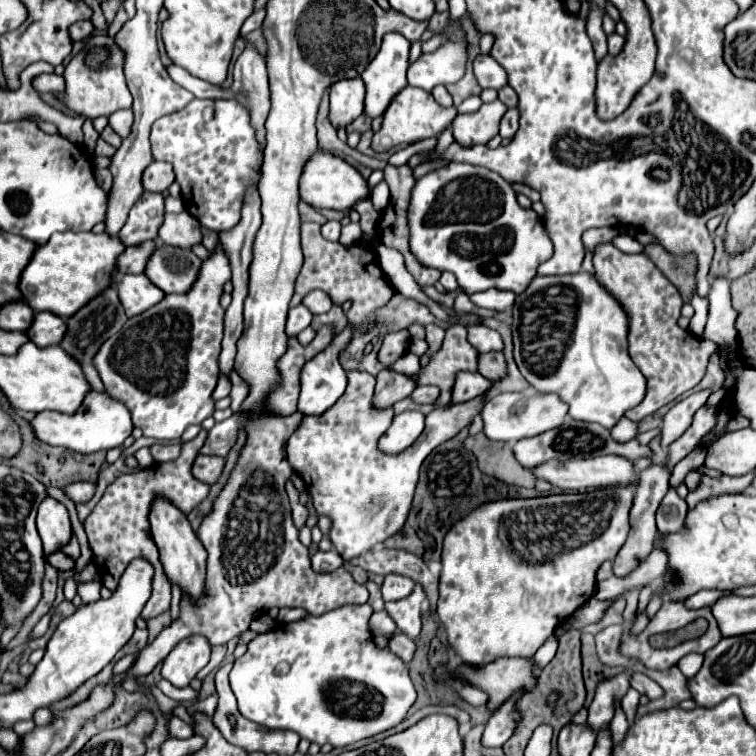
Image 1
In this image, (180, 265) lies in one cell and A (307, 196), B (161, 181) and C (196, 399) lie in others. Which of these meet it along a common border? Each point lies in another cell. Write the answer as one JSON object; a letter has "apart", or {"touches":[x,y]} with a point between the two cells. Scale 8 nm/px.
{"A":"apart","B":"apart","C":{"touches":[192,284]}}

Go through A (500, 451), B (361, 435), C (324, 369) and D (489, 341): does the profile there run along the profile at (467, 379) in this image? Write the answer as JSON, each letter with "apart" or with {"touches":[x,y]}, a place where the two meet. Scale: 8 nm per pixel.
{"A":"apart","B":{"touches":[470,400]},"C":"apart","D":"apart"}

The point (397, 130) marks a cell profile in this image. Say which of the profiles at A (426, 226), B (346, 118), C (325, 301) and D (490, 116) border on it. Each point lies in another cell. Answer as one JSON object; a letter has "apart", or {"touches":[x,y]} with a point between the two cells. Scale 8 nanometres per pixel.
{"A":"apart","B":"apart","C":"apart","D":{"touches":[452,120]}}

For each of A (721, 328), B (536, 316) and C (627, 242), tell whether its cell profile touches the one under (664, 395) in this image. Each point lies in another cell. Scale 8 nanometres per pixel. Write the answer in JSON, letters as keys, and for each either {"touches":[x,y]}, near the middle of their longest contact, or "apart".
{"A":{"touches":[710,341]},"B":{"touches":[627,340]},"C":{"touches":[623,251]}}

